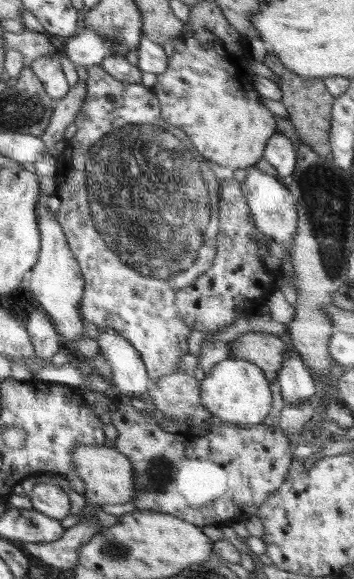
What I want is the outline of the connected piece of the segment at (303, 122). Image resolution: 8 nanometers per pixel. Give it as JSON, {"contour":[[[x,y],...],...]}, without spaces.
{"contour":[[[270,52],[264,57],[262,62],[274,75],[278,76],[278,84],[282,92],[282,105],[288,111],[287,119],[298,131],[298,140],[308,145],[316,154],[322,158],[331,157],[331,146],[329,136],[331,130],[331,113],[335,98],[328,93],[325,83],[320,78],[306,79],[304,76],[296,75],[286,69],[280,63],[280,58]]]}

